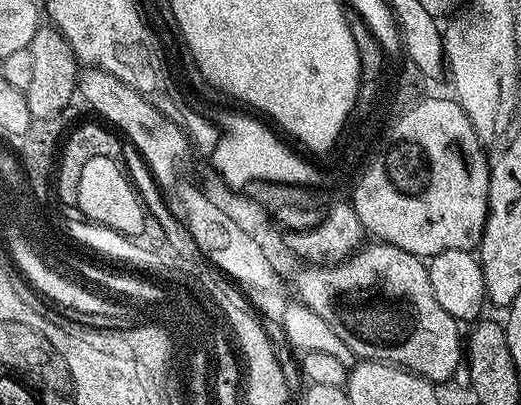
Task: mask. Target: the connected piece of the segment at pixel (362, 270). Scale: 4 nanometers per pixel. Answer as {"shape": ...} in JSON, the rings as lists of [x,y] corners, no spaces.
{"shape":[[[368,243],[356,250],[351,257],[335,263],[316,263],[304,267],[296,277],[295,296],[314,315],[322,315],[326,323],[354,351],[357,358],[365,361],[387,361],[402,369],[411,369],[427,381],[448,381],[462,365],[461,326],[434,299],[434,287],[430,287],[428,266],[410,251],[402,251],[393,245]]]}

